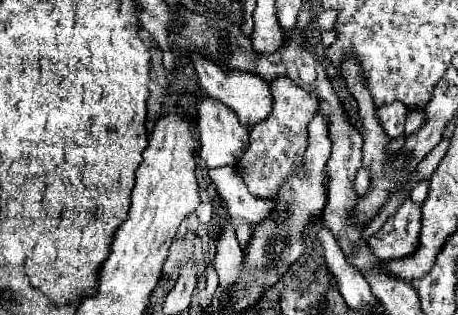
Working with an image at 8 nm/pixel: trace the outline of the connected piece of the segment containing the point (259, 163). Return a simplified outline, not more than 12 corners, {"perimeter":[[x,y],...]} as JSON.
{"perimeter":[[272,80],[272,118],[236,164],[248,192],[274,198],[306,150],[318,98]]}

